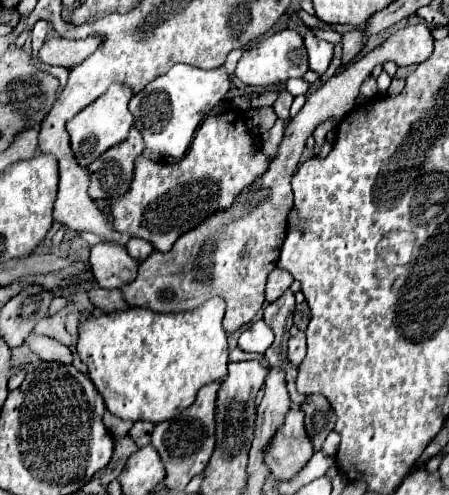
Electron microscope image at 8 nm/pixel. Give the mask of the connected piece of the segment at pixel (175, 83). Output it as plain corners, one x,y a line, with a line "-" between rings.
174,64
166,74
152,80
130,100
134,126
140,130
146,150
160,156
182,158
204,116
224,98
230,80
224,70
200,70
186,64

